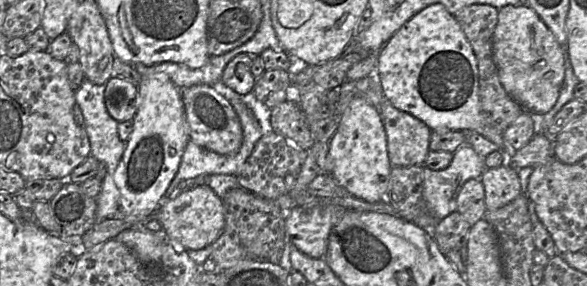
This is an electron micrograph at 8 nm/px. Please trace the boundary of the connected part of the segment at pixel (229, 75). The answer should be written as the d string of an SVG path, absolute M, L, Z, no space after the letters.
M240 53L231 59L223 70L220 81L239 95L253 91L255 77L251 73L253 56Z

